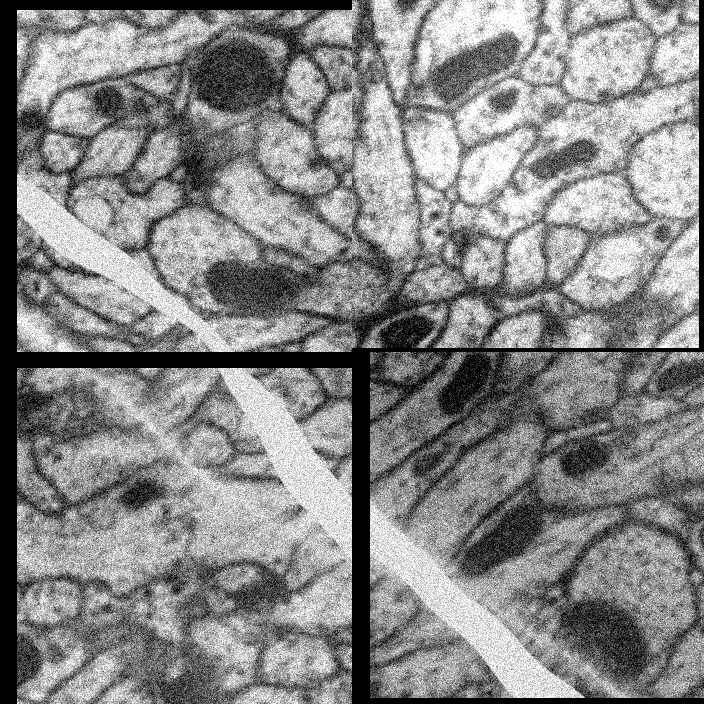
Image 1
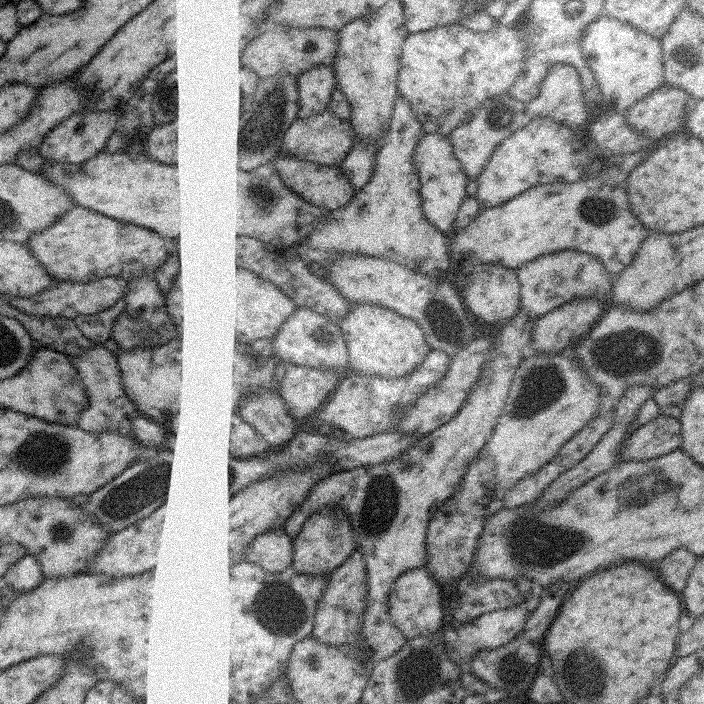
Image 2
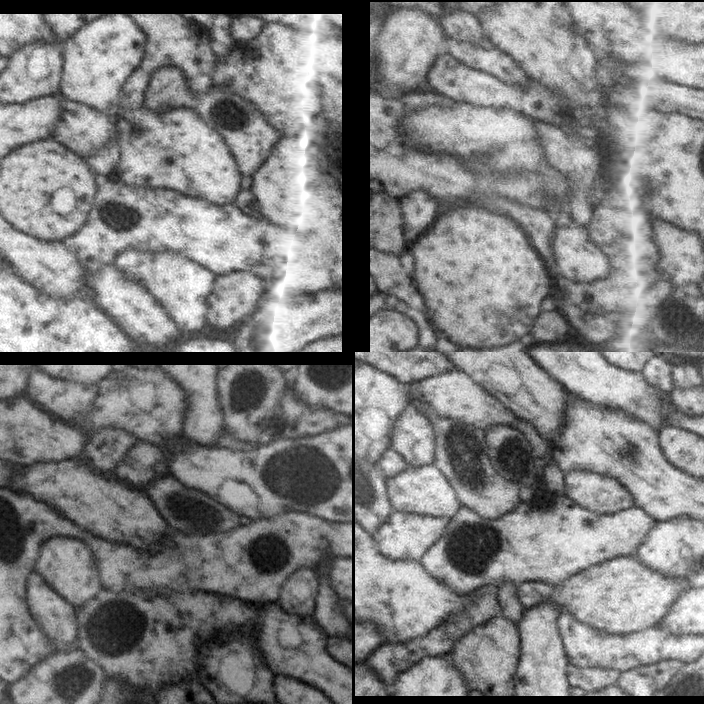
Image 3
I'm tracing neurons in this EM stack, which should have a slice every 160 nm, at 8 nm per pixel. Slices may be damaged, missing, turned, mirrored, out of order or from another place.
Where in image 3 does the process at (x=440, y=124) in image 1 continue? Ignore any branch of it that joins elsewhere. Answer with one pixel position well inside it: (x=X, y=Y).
(x=281, y=185)

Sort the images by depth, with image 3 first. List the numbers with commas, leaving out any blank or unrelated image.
3, 2, 1

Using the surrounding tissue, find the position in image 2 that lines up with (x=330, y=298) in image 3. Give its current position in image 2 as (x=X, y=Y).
(x=388, y=277)

